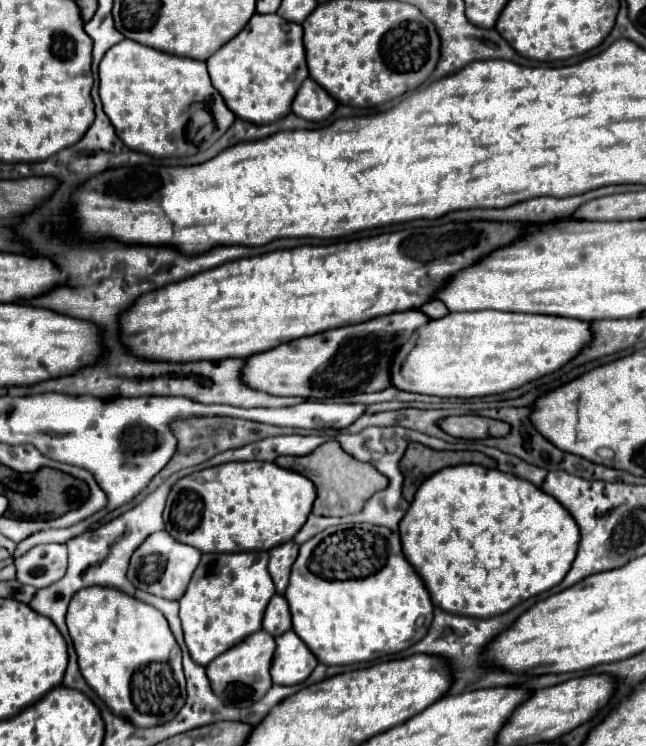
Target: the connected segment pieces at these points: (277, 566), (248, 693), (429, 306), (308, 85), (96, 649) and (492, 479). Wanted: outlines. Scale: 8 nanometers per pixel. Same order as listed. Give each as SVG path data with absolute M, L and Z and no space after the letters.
M290 540L286 544L272 548L268 554L270 554L268 570L270 570L270 576L276 584L276 592L284 594L284 590L288 586L288 578L290 578L290 568L298 556L298 544Z
M260 630L260 632L254 632L252 636L248 636L246 640L242 640L232 650L220 654L214 662L210 662L206 666L206 674L212 682L218 698L222 698L222 702L226 702L228 706L238 706L238 708L258 702L272 686L268 670L272 664L274 648L276 648L274 638L270 634L266 634L264 630Z
M430 300L430 302L426 302L426 306L420 306L420 312L424 312L430 320L436 320L436 318L446 316L448 314L448 308L442 302Z
M306 78L292 102L292 112L304 120L322 122L334 112L336 104L338 102L320 84L316 84L312 78Z
M88 586L72 596L66 624L84 680L114 714L146 728L170 722L184 706L182 654L160 610L118 588Z
M452 466L426 478L400 522L406 560L424 580L436 608L450 614L490 618L558 586L568 574L578 548L578 526L564 506L522 478L484 466Z

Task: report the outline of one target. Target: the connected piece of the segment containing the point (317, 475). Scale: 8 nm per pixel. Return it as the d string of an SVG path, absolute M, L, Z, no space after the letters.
M328 440L322 446L318 446L314 452L306 456L278 456L276 464L288 470L294 470L306 478L310 478L318 490L318 498L314 502L312 514L316 516L346 516L356 514L362 510L366 500L376 494L378 490L384 490L388 486L388 478L382 476L374 466L360 462L356 458L350 458L336 440Z

